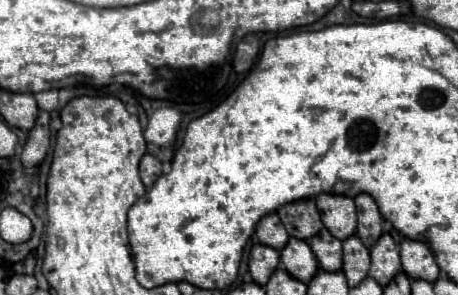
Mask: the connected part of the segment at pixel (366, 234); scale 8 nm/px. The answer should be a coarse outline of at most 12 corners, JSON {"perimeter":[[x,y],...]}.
{"perimeter":[[371,194],[355,196],[357,236],[371,248],[383,232]]}

